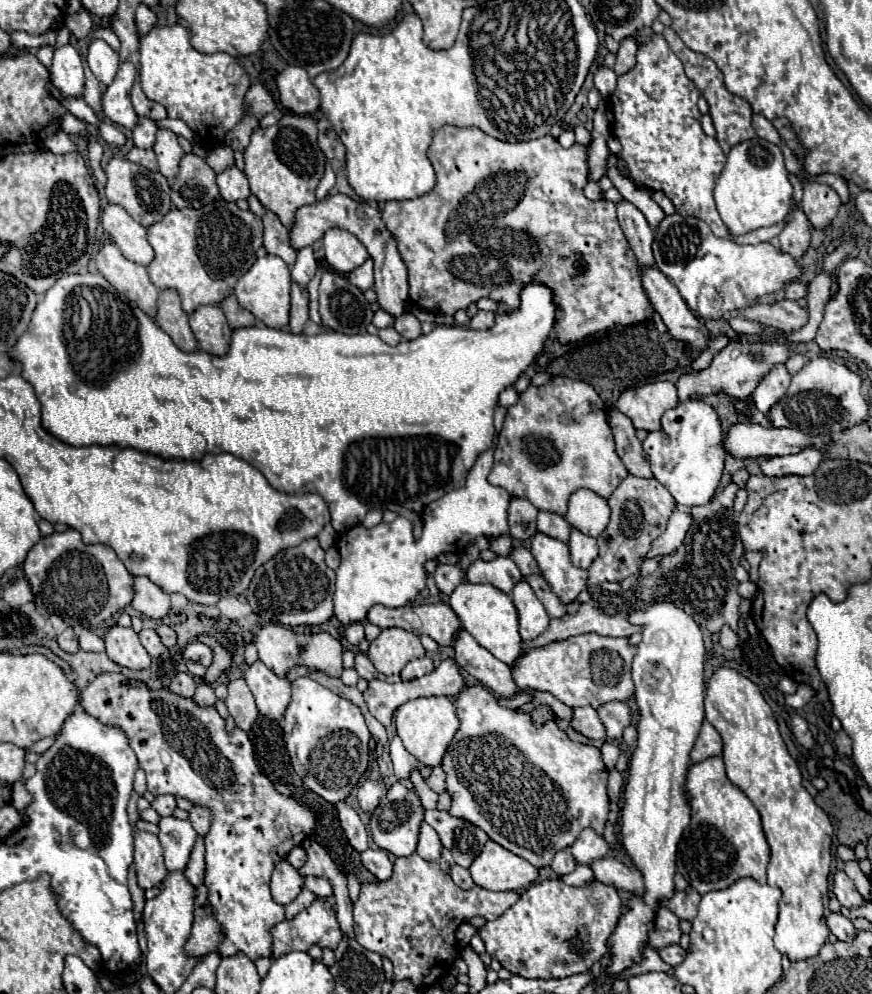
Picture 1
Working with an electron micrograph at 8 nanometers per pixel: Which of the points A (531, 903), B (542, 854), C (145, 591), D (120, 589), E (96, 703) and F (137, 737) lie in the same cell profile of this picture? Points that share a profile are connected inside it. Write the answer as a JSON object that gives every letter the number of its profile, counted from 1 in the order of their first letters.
{"A":1,"B":2,"C":3,"D":4,"E":5,"F":5}

